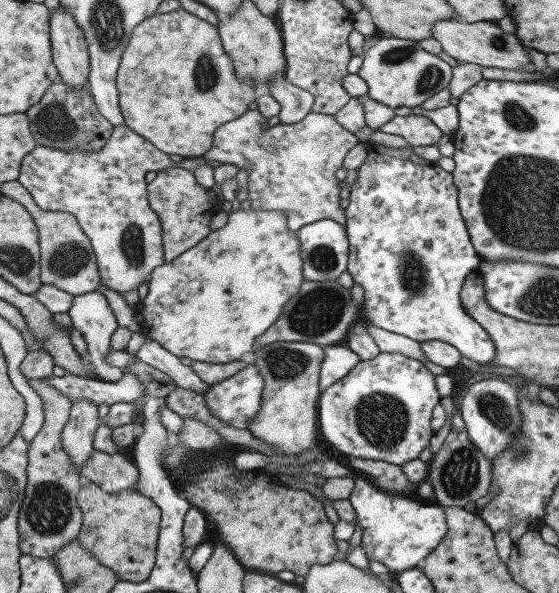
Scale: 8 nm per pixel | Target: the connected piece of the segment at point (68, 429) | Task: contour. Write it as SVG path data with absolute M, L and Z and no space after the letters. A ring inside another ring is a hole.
M76 400L70 405L67 422L61 431L61 446L71 459L76 471L93 450L92 442L100 420L97 407L86 400Z

